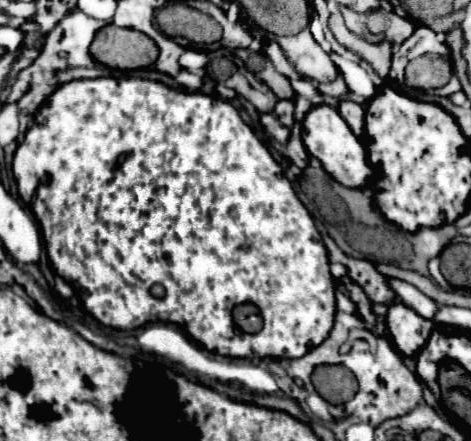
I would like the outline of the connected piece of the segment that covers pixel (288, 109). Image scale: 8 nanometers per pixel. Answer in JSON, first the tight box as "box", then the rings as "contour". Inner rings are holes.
{"box":[273,100,293,128],"contour":[[[279,100],[279,102],[275,104],[273,114],[277,116],[277,120],[279,120],[283,126],[287,126],[287,128],[293,126],[293,102],[291,102],[291,100]]]}

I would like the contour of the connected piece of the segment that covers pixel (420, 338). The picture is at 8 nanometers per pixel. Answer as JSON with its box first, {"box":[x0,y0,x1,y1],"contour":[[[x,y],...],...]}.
{"box":[387,304,433,356],"contour":[[[393,304],[387,314],[387,328],[391,332],[395,348],[403,356],[415,356],[423,344],[427,344],[427,336],[431,336],[433,322],[421,318],[417,312],[403,304]]]}

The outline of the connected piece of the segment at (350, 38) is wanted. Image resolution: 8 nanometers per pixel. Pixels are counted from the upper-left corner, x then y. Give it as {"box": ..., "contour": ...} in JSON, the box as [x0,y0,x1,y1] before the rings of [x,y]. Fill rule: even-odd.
{"box":[329,12,391,78],"contour":[[[333,12],[329,16],[329,28],[333,36],[337,38],[337,42],[345,46],[347,50],[355,52],[361,60],[365,60],[375,70],[375,74],[379,74],[381,78],[389,74],[389,68],[391,68],[391,44],[389,42],[383,40],[379,44],[369,44],[367,40],[351,34],[343,22],[341,12]]]}

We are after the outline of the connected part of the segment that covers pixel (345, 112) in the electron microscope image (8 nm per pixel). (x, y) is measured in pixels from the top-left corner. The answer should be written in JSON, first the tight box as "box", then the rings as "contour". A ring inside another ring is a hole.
{"box":[339,100,365,136],"contour":[[[343,100],[339,104],[339,114],[343,116],[343,120],[349,124],[349,128],[353,130],[355,136],[363,136],[363,124],[365,124],[365,110],[361,104],[355,104],[353,100]]]}

